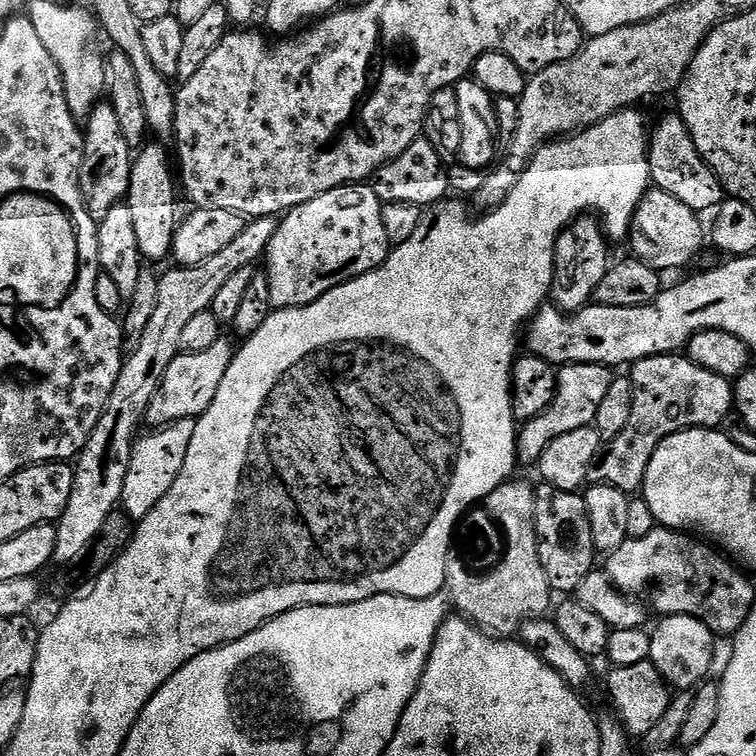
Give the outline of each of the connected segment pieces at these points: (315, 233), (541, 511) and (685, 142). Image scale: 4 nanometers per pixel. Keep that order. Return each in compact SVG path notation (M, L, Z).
M361 182L326 190L326 194L318 194L318 198L310 198L310 202L302 202L302 206L283 213L266 253L266 271L273 309L305 308L322 298L322 294L382 266L390 251L386 226L382 226L383 209L384 205L380 203L378 194L374 194L371 183Z
M541 483L536 488L536 537L538 538L538 554L542 562L542 570L546 570L548 584L556 594L572 594L578 586L582 586L582 578L597 567L598 553L594 546L594 534L590 530L590 514L586 510L586 502L580 492L558 490Z
M678 114L662 117L651 129L648 146L648 175L655 187L666 190L666 194L674 194L674 198L678 198L678 202L690 206L690 210L694 210L698 214L705 214L704 212L708 211L711 213L719 208L720 201L726 196L724 185L714 174L712 167L698 154L698 146L694 146L694 138L690 134L690 130L684 125L684 119Z

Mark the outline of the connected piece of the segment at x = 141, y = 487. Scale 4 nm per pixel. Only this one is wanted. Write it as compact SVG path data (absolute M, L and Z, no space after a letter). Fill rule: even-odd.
M179 420L164 428L149 431L149 436L141 435L132 446L130 470L126 470L126 482L122 486L120 504L129 520L139 522L166 498L170 486L182 474L182 462L186 462L186 450L190 450L190 438L194 438L196 420Z

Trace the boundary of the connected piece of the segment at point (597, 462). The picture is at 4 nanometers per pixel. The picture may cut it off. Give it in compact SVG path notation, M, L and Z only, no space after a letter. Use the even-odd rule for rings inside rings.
M684 354L637 360L631 365L630 379L634 386L630 426L601 447L590 466L588 484L614 486L632 494L635 488L643 489L650 458L664 439L688 428L719 429L731 417L728 415L733 415L734 384L718 374L710 374L710 370L698 366Z

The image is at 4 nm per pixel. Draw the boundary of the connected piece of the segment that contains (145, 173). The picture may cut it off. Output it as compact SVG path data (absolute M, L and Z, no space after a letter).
M160 142L145 143L144 147L135 153L130 170L130 190L126 203L131 217L134 218L138 250L145 261L169 259L178 223L178 215L176 216L178 180L174 175L174 164L169 151L167 154L163 147L165 148L165 145Z

